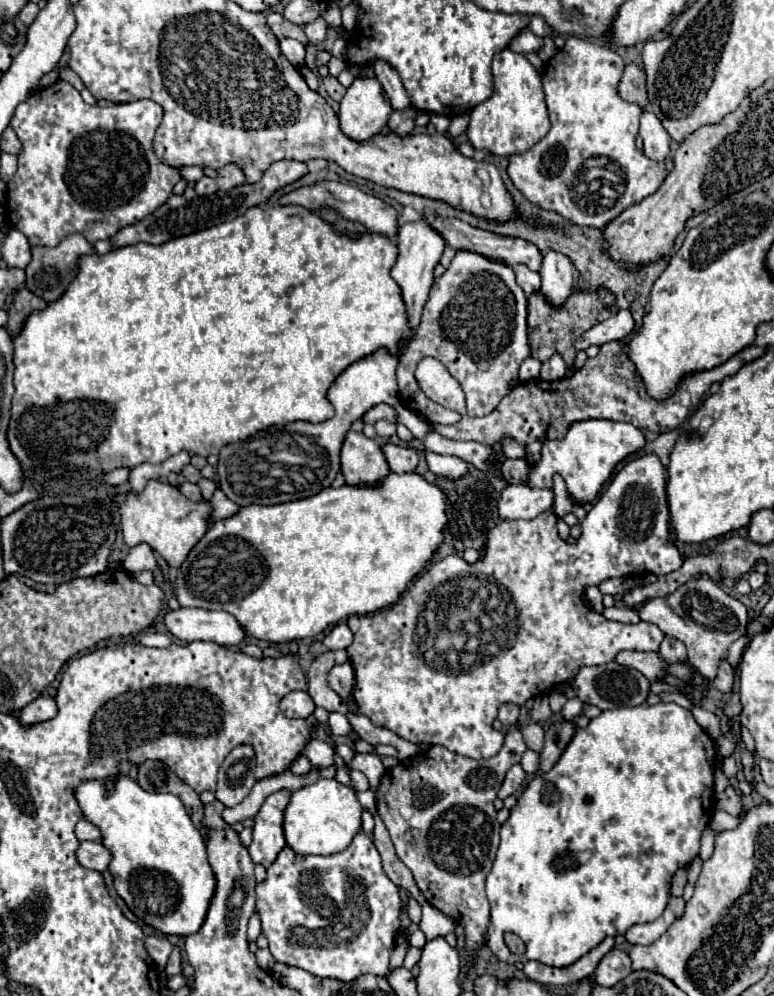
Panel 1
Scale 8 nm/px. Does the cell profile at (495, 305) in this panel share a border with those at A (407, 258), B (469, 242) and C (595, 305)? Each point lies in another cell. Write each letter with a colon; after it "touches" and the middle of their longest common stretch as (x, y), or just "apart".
A: touches (425, 303)
B: touches (486, 256)
C: touches (527, 325)

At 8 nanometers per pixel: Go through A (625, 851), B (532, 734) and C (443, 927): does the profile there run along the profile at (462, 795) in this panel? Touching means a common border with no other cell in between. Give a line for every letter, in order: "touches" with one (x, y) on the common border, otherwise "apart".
A: touches (485, 881)
B: touches (523, 738)
C: touches (442, 912)

